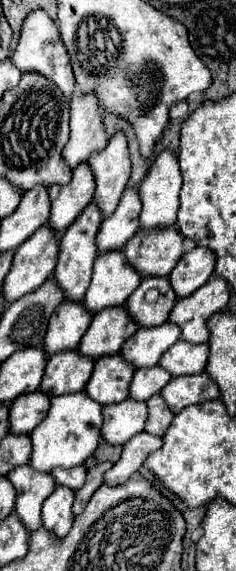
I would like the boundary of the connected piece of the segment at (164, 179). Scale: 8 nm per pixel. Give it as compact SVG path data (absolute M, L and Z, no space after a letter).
M163 150L149 166L139 184L143 200L141 228L163 228L177 220L181 190L181 170L177 154Z

